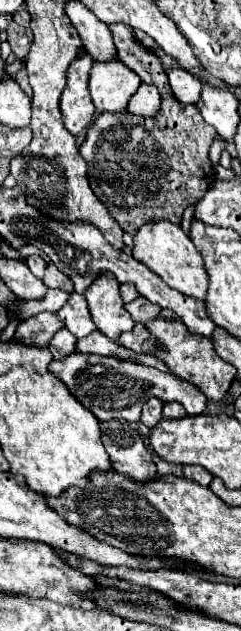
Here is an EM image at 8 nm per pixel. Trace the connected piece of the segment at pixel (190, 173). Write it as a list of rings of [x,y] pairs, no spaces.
[[[110,24],[108,28],[114,36],[118,58],[132,68],[142,82],[150,82],[160,90],[162,104],[160,118],[130,112],[102,112],[94,120],[80,146],[80,156],[88,164],[90,188],[120,228],[130,234],[152,220],[172,220],[180,224],[184,210],[194,206],[208,190],[210,182],[216,180],[208,158],[216,130],[202,120],[196,106],[184,106],[172,96],[160,60],[136,44],[132,28],[126,24]]]

